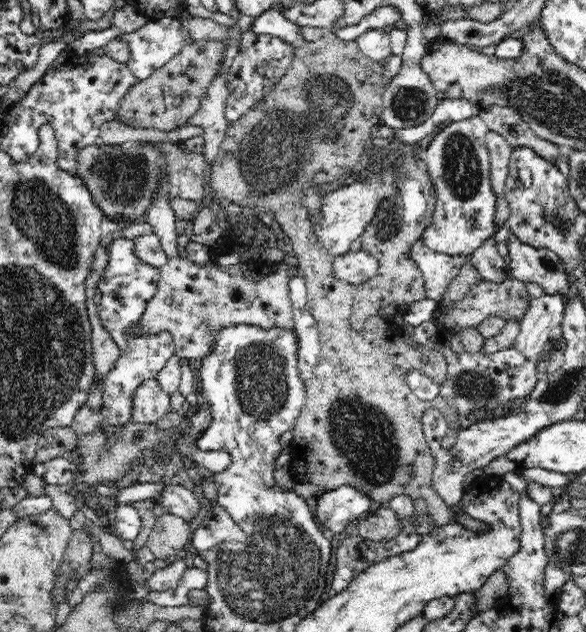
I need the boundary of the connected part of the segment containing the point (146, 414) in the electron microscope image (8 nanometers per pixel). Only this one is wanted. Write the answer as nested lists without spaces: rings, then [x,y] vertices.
[[[156,378],[139,384],[133,392],[133,411],[129,423],[153,424],[170,412],[170,394],[165,392]]]

